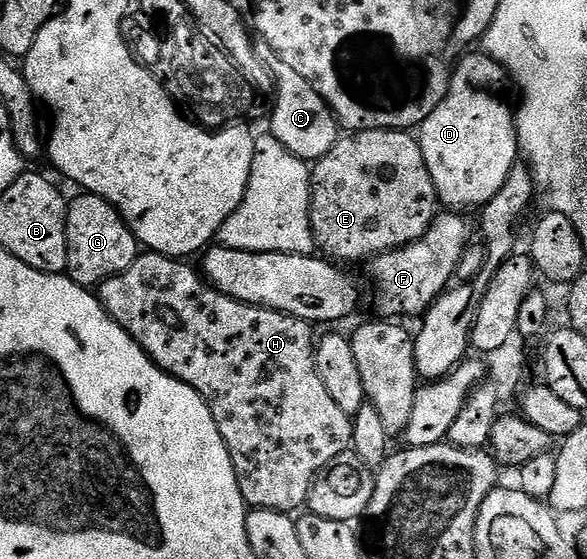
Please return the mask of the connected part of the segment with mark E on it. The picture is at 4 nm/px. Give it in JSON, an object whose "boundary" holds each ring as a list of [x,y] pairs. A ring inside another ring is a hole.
{"boundary":[[[357,131],[344,134],[311,167],[311,228],[318,250],[332,260],[367,259],[396,251],[422,239],[440,210],[433,177],[425,165],[419,140],[406,131]]]}

